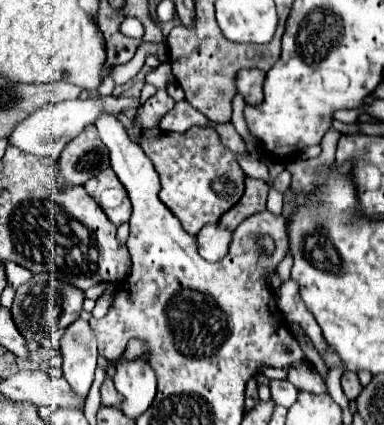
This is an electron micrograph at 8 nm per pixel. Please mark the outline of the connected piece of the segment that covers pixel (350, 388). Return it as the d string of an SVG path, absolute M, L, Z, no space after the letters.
M344 372L344 376L342 376L342 390L348 396L348 400L358 398L358 394L362 392L362 386L360 386L360 380L358 380L356 372Z

